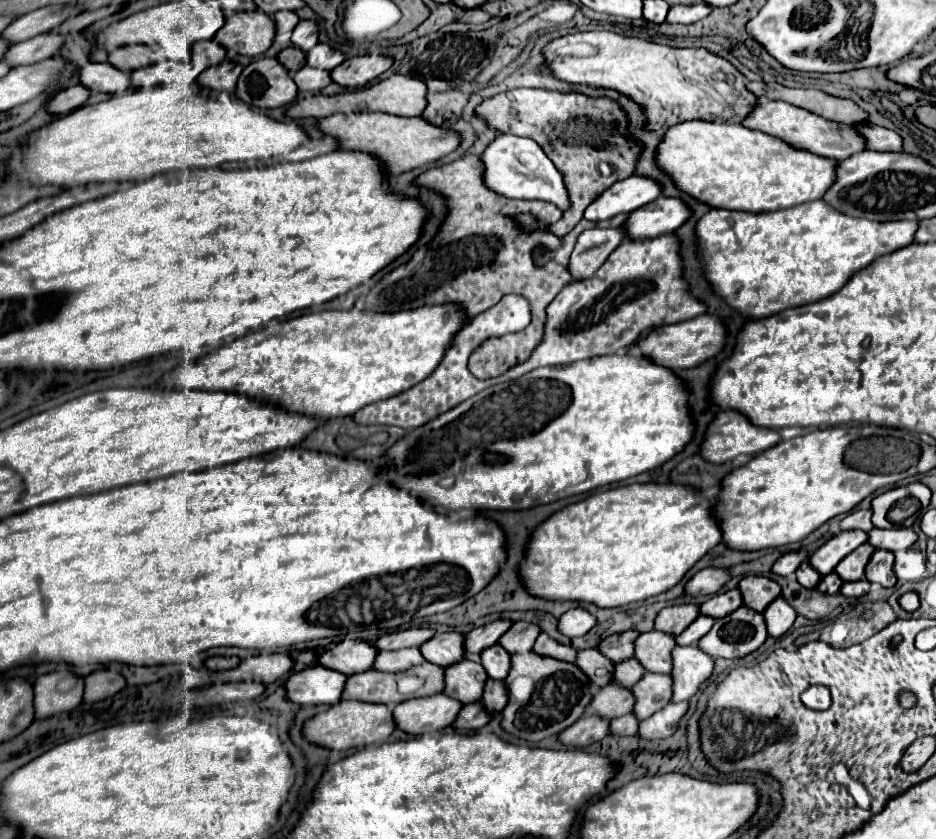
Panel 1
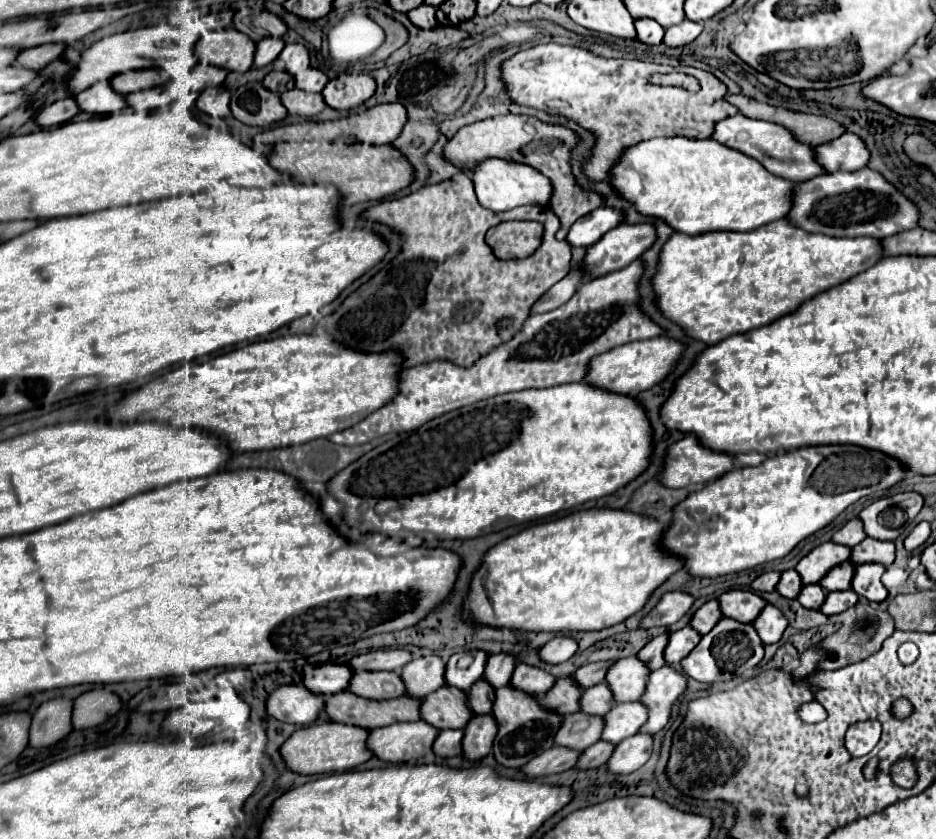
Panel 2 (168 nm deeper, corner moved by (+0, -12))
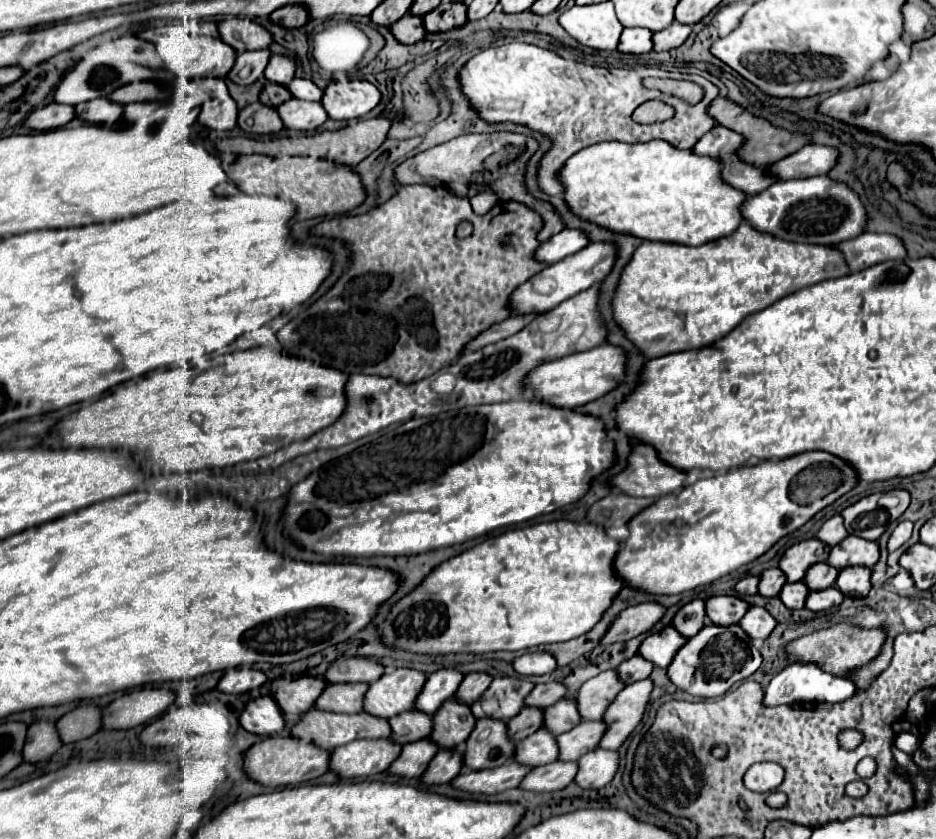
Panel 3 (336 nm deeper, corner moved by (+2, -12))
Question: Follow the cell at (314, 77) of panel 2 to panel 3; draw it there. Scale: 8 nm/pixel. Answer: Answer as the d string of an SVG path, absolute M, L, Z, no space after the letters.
M294 78L288 84L288 90L292 92L294 98L302 98L302 100L320 102L320 98L322 98L322 90L312 80L306 80L306 78Z

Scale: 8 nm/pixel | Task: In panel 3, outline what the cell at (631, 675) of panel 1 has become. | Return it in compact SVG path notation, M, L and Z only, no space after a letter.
M562 698L558 704L550 706L544 714L546 714L546 728L558 734L572 730L582 720L578 712L578 702L574 698Z

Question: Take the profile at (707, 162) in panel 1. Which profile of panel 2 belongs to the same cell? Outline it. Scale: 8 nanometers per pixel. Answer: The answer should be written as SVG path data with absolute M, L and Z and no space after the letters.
M652 138L648 142L638 142L636 146L630 146L628 150L624 150L624 154L620 154L618 162L610 170L608 182L620 198L628 200L636 208L638 214L646 218L660 218L674 232L682 232L688 236L720 230L750 232L768 222L780 220L790 210L788 190L792 190L794 186L792 182L766 172L764 166L754 158L722 146L712 138Z

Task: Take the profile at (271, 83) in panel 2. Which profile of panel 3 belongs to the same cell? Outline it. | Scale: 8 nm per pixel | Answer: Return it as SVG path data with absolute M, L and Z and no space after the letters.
M266 82L262 94L260 94L260 102L268 104L268 106L280 106L282 102L286 102L290 98L290 90L282 84L274 84L274 82Z

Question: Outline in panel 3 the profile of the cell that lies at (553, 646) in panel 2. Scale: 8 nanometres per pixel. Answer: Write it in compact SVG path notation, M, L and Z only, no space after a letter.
M548 650L528 652L528 654L514 660L514 668L518 674L540 676L540 674L548 674L556 668L556 658Z

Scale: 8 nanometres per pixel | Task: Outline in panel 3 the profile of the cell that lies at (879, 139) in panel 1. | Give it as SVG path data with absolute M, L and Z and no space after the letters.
M810 144L802 150L774 162L768 166L772 174L778 176L778 180L786 178L810 178L818 174L828 174L838 164L840 152L832 146L820 146Z

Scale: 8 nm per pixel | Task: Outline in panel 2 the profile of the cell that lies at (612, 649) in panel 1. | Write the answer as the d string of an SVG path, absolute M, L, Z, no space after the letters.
M612 662L586 664L586 666L578 668L578 670L572 674L572 678L574 678L574 682L578 684L578 688L584 690L584 688L588 688L588 686L592 686L592 684L602 682L602 678L604 678L604 674L606 674L606 670L608 670L610 664L612 664Z

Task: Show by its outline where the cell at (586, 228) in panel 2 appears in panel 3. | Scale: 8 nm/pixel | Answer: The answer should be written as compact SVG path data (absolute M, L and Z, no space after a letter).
M566 228L556 234L554 238L550 238L548 242L542 242L540 248L536 250L536 256L540 258L540 262L554 264L554 262L566 258L566 254L574 254L588 244L590 244L590 238L584 230Z

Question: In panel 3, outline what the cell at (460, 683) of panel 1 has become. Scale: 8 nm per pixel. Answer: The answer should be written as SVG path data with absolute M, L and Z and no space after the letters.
M408 710L394 718L390 718L392 724L392 738L398 738L398 742L408 744L426 738L434 730L434 714L426 714L422 710Z

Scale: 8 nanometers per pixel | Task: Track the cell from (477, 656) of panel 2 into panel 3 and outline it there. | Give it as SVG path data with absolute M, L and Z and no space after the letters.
M442 668L442 670L436 670L434 674L428 676L424 688L422 688L422 694L418 696L418 702L416 702L416 708L420 710L426 710L428 714L436 712L438 706L442 706L442 702L446 698L452 698L454 692L458 690L460 682L462 682L462 672L456 670L456 668Z

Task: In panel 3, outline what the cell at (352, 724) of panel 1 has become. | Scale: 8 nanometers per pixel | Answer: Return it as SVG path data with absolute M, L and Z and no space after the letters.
M268 736L256 742L244 756L244 768L256 782L264 786L290 786L306 780L314 780L330 772L332 752L316 746L312 740L300 740L292 736Z

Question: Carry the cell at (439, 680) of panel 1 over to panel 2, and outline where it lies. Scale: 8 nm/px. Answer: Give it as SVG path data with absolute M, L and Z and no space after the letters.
M344 690L340 694L326 696L324 710L334 722L372 730L380 726L390 726L392 722L420 720L418 706L420 706L420 700L408 698L408 696L374 702L374 700L358 698Z

